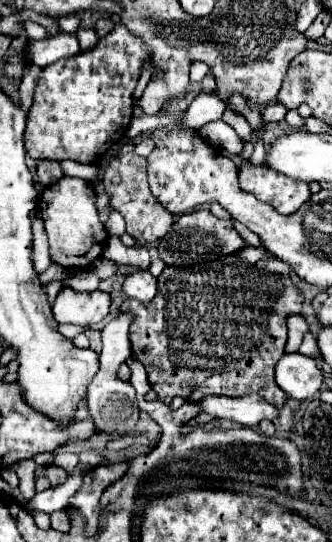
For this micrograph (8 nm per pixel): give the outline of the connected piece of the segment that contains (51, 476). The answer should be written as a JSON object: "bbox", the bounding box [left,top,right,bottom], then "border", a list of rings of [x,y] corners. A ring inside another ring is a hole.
{"bbox":[35,465,67,485],"border":[[[41,465],[41,467],[37,467],[35,477],[47,477],[51,481],[51,485],[59,485],[59,483],[65,483],[67,473],[63,467],[57,467],[57,465]]]}

